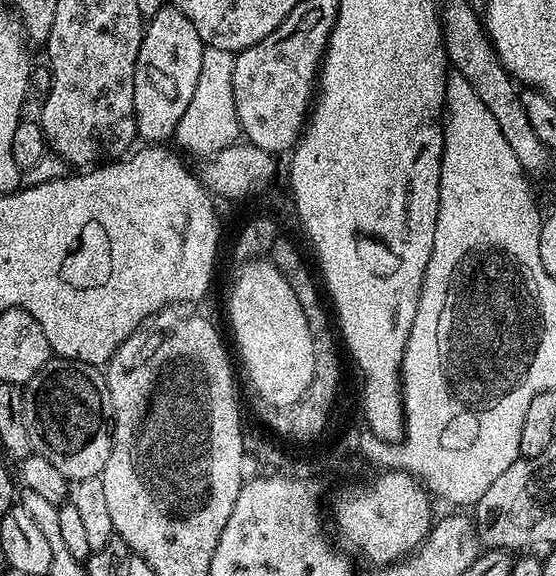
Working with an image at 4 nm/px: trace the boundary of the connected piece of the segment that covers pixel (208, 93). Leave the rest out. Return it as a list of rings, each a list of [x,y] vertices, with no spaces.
[[[206,46],[202,52],[200,80],[196,92],[192,92],[192,104],[184,114],[175,134],[179,142],[190,154],[199,154],[205,160],[211,154],[235,145],[240,138],[240,127],[236,116],[236,100],[232,86],[235,55],[229,50]]]

